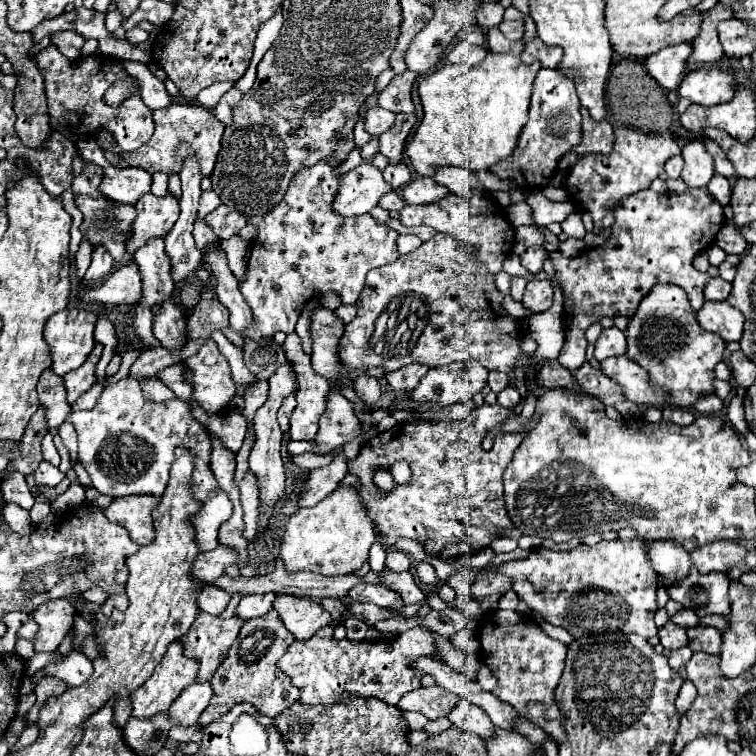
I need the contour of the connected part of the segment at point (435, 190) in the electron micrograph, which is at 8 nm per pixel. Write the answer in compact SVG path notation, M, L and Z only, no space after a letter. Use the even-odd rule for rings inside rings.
M418 176L408 186L404 186L400 194L406 200L406 204L432 204L446 198L450 190L446 186L440 186L432 178Z

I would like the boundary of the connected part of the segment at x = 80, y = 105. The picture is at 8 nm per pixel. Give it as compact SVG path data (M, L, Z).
M50 44L36 56L36 66L38 66L40 74L44 76L48 114L50 114L52 128L68 126L78 138L90 136L90 132L96 134L98 128L106 128L114 136L118 146L128 152L138 150L154 134L152 110L142 102L140 94L134 94L118 108L112 108L102 100L102 94L118 78L126 78L126 72L118 60L98 54L98 56L86 56L76 62L70 62Z

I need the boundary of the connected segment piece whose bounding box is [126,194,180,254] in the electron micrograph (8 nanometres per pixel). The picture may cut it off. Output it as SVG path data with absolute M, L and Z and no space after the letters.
M144 194L134 206L138 214L134 218L130 238L126 238L128 254L134 254L138 246L144 246L150 238L166 238L170 226L174 226L180 214L178 200L172 194L164 198L156 198L154 194Z

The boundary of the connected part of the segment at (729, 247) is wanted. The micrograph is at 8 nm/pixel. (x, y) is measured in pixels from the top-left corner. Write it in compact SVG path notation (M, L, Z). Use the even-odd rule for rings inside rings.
M724 224L722 230L718 232L714 244L720 246L726 254L736 254L736 256L744 254L746 248L748 248L746 240L738 234L738 228L734 224Z

